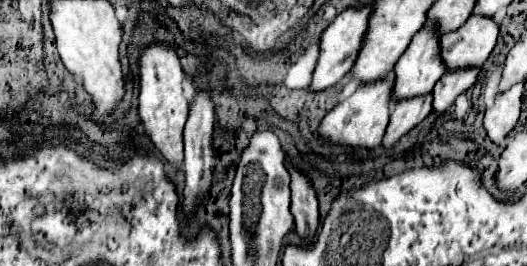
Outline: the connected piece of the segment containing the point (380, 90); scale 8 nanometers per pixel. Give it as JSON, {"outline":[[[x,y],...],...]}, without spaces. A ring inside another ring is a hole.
{"outline":[[[390,73],[384,79],[378,79],[372,83],[362,83],[348,99],[338,103],[322,119],[320,133],[338,145],[352,145],[352,147],[366,147],[366,149],[378,147],[382,143],[382,137],[388,127],[388,119],[390,119],[390,101],[394,99],[394,95],[392,95],[394,79],[396,79],[394,73]]]}

